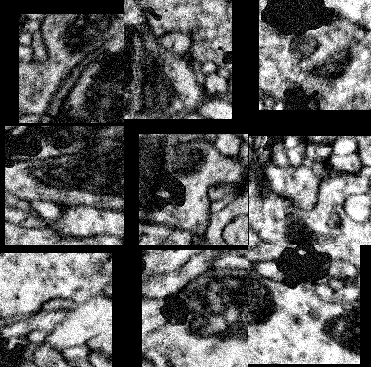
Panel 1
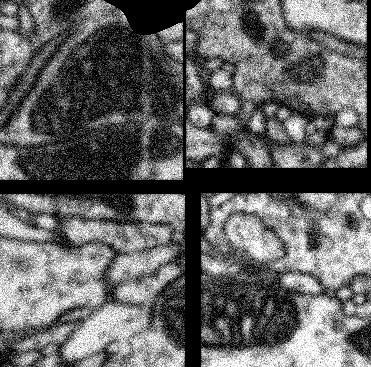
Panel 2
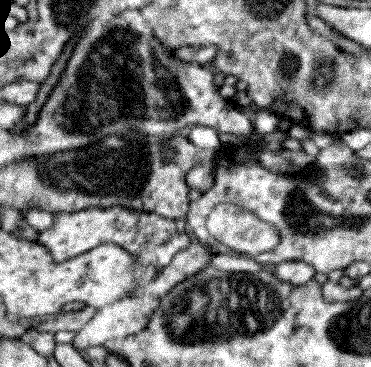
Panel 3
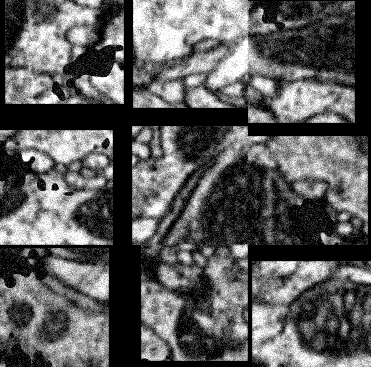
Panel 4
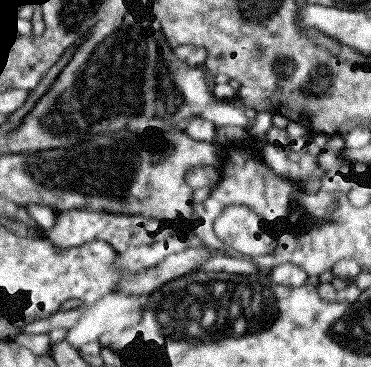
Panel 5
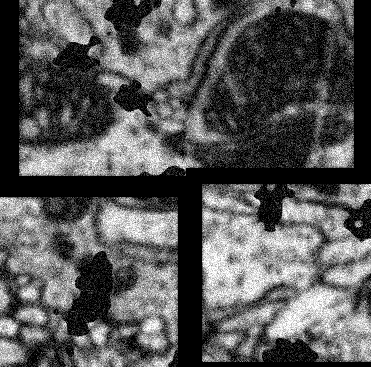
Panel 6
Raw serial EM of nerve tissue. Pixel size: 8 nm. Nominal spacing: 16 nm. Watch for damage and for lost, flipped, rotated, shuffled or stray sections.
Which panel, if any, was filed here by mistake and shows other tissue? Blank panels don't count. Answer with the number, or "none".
none

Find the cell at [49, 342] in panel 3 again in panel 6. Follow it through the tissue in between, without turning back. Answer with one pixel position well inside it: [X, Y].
[230, 342]

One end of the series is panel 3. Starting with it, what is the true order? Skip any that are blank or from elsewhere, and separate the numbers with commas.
3, 4, 5, 1, 6, 2

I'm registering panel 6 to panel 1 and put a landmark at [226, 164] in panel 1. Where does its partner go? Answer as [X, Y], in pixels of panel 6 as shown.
[7, 346]

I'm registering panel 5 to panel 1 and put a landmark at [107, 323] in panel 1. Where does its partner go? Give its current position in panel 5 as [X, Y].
[114, 319]

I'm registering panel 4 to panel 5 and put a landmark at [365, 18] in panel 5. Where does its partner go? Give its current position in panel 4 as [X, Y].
[103, 269]

